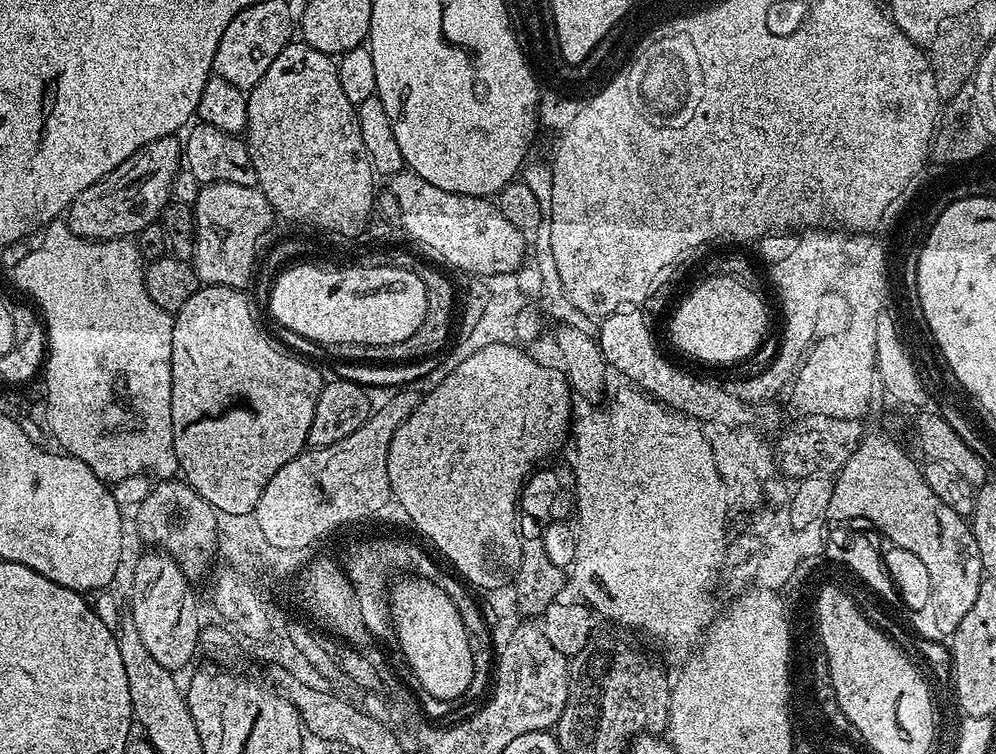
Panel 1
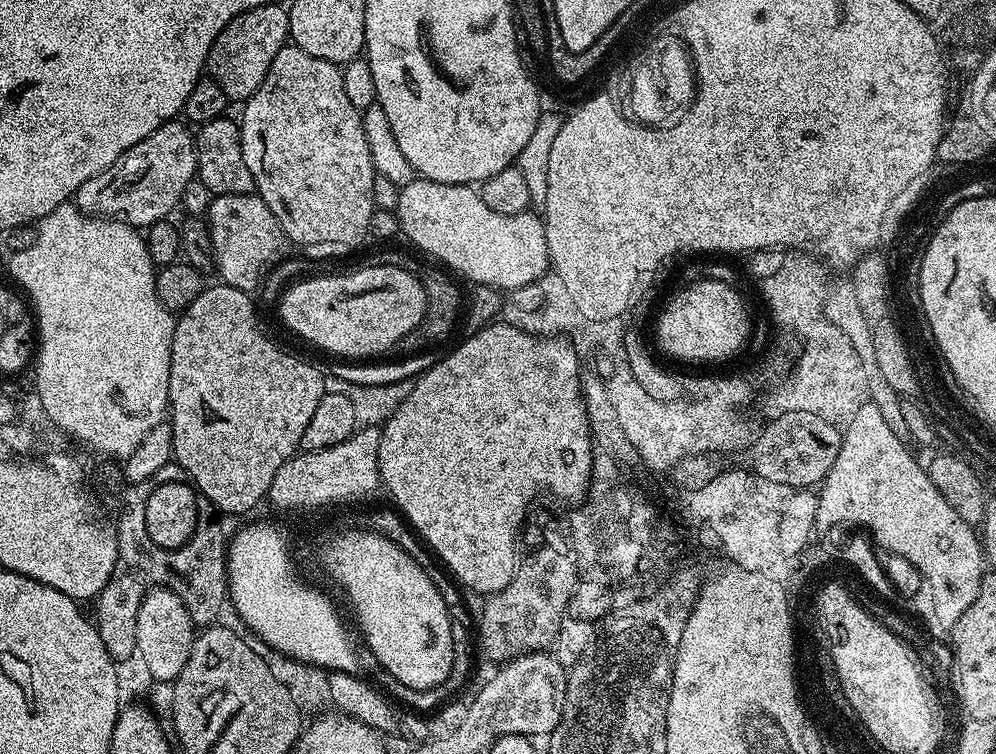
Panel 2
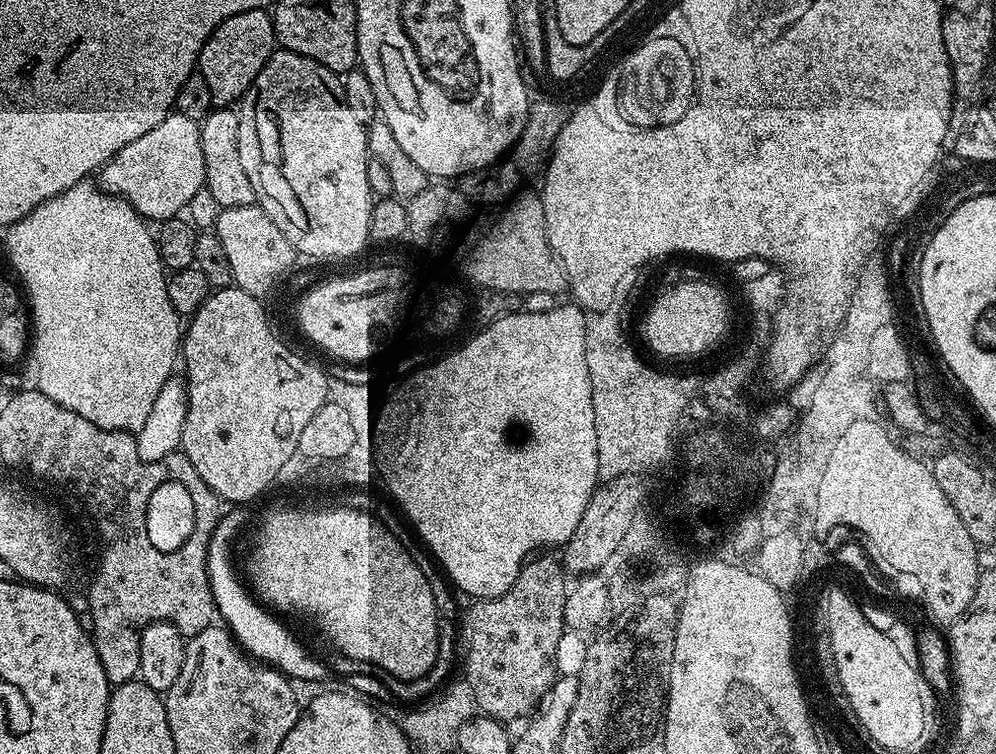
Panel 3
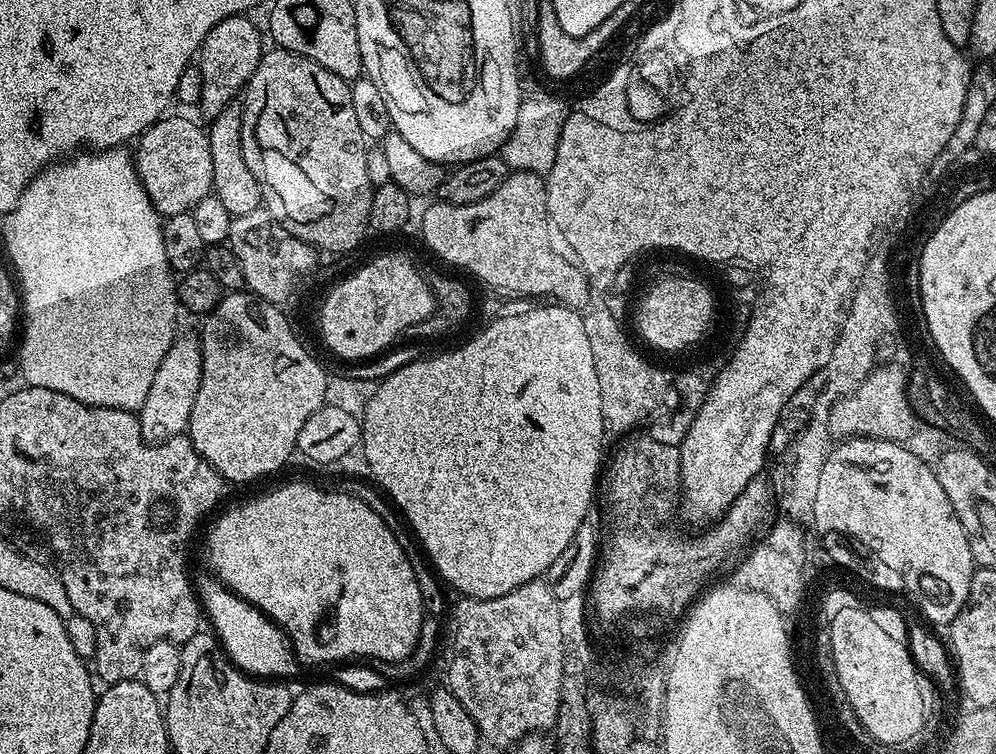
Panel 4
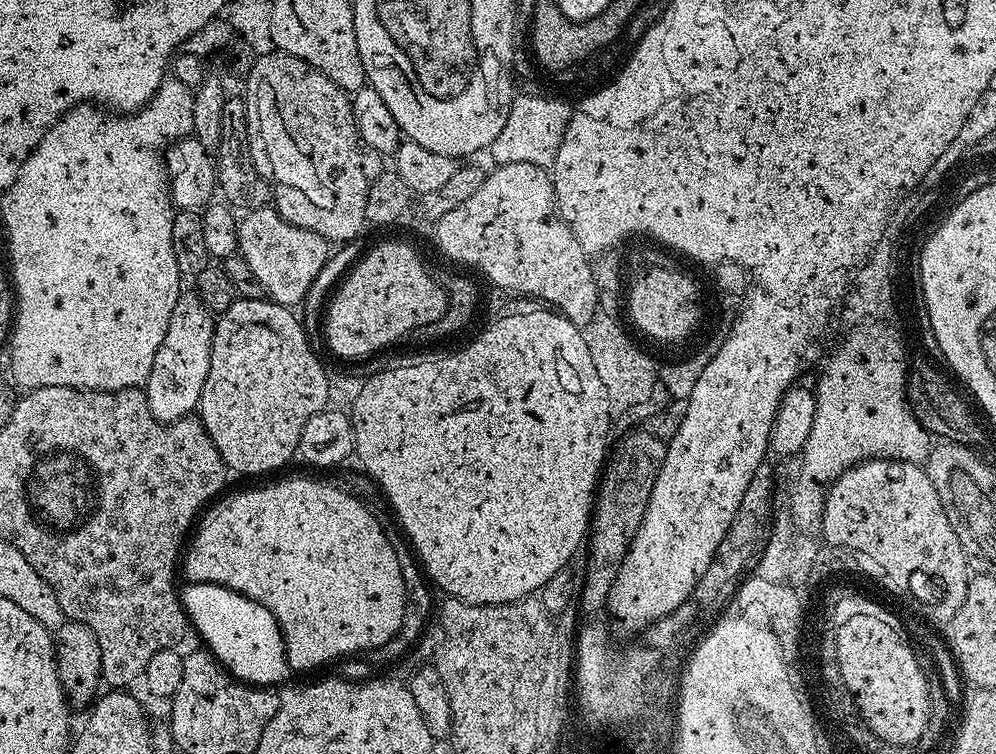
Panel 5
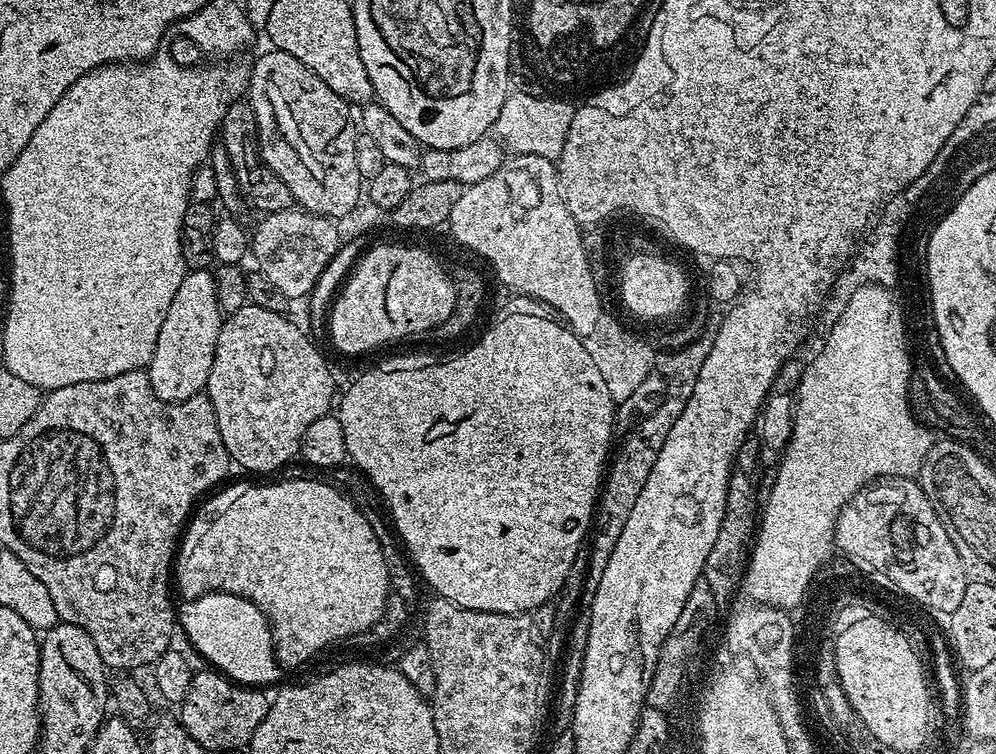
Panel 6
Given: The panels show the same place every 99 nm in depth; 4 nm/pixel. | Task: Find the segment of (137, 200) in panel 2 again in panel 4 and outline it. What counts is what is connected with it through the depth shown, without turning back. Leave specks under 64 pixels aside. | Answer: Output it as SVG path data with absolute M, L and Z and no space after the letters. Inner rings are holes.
M165 115L150 125L134 144L138 178L150 202L164 218L191 212L198 202L202 202L202 198L213 195L214 162L210 158L207 131L184 116L172 115Z

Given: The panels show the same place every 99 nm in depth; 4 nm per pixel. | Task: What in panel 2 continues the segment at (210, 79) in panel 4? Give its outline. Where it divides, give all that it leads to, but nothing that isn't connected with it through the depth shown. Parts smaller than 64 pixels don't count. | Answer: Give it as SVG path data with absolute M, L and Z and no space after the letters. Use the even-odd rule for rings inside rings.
M269 2L266 6L254 6L254 10L235 16L222 34L214 38L206 65L207 75L222 86L229 101L249 100L254 90L262 86L262 78L266 78L266 70L270 70L270 62L274 62L274 54L278 54L278 50L282 50L289 40L288 10L283 3Z

